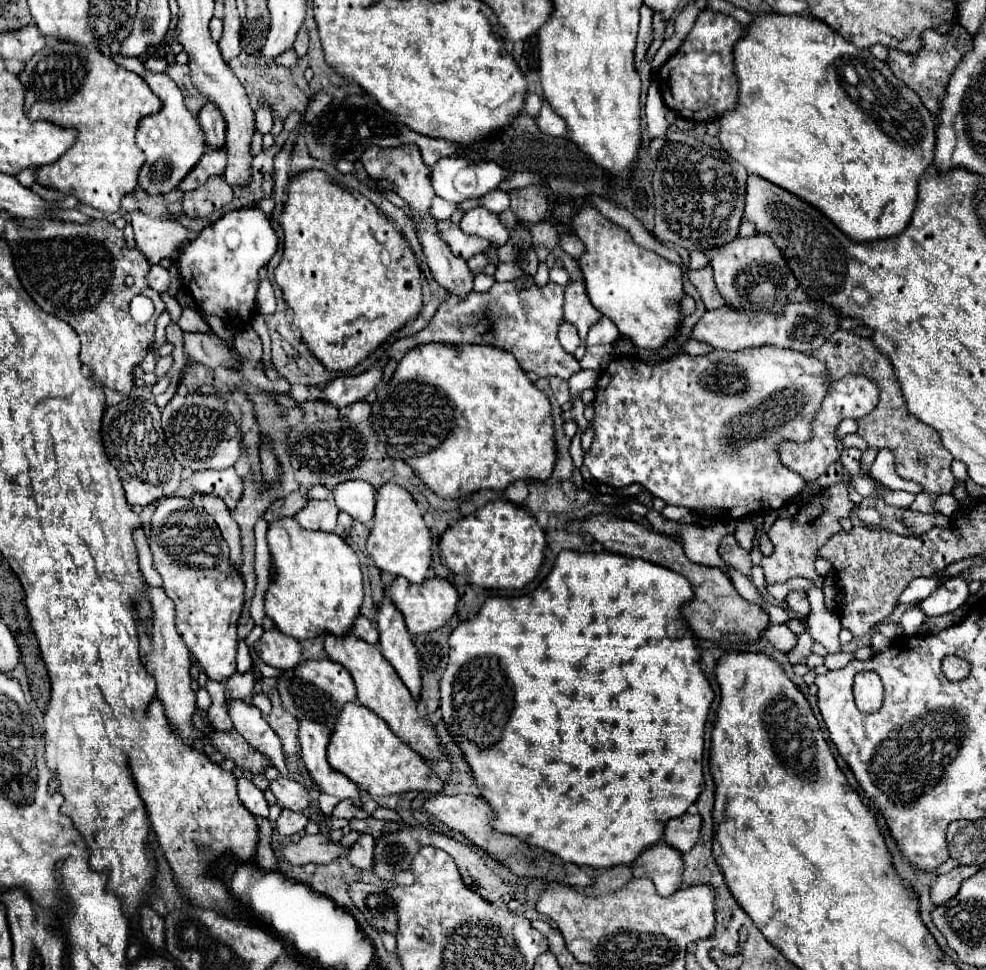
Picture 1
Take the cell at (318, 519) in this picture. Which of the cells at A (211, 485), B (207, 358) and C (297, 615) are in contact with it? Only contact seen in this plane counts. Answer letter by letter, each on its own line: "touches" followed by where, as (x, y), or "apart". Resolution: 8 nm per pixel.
A: apart
B: apart
C: touches (311, 529)

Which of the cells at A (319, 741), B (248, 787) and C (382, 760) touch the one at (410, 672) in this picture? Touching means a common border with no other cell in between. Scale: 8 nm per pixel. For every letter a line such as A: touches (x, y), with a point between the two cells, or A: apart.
A: apart
B: apart
C: apart

